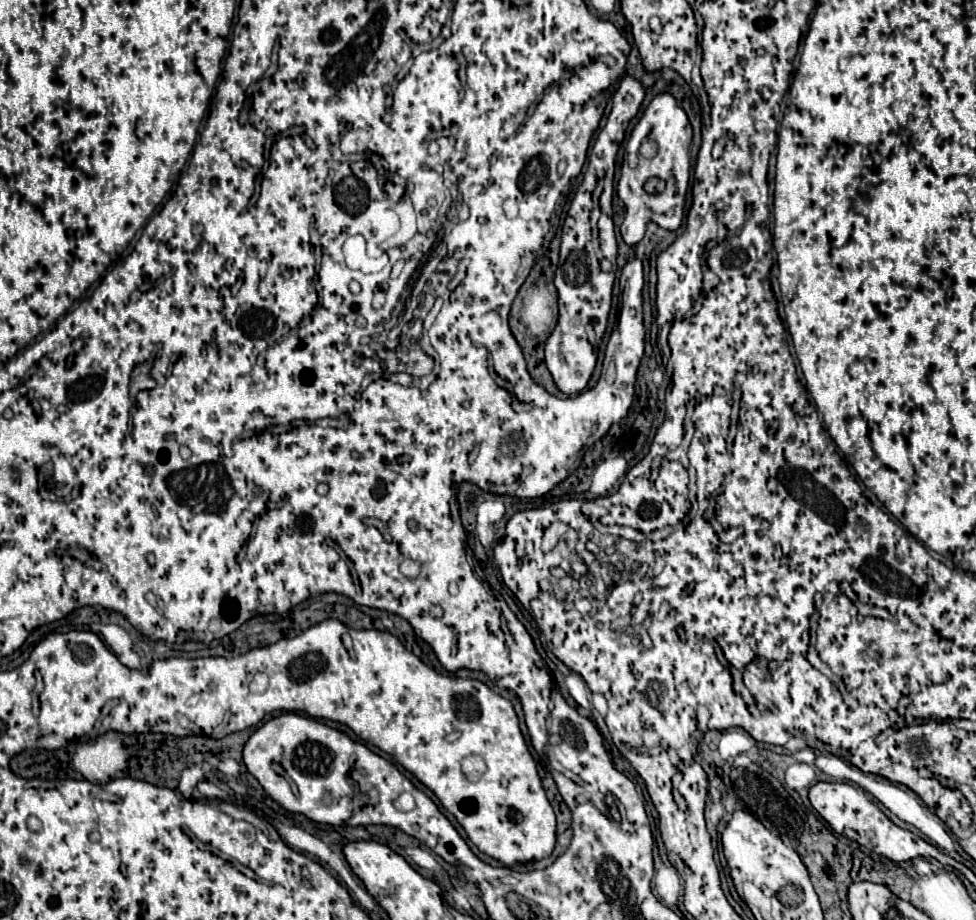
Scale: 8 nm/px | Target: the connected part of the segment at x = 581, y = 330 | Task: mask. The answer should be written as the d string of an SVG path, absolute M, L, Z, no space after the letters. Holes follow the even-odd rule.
M623 77L620 88L612 100L612 112L606 126L594 140L588 170L576 196L570 204L570 210L562 228L562 246L560 246L560 264L556 270L556 290L558 290L558 324L550 338L546 340L546 366L560 392L574 396L580 394L596 366L596 344L606 332L609 312L612 304L612 288L616 276L616 236L612 222L612 192L614 192L614 162L618 148L624 140L628 122L638 114L644 100L644 88L638 80ZM608 262L608 270L604 270Z

